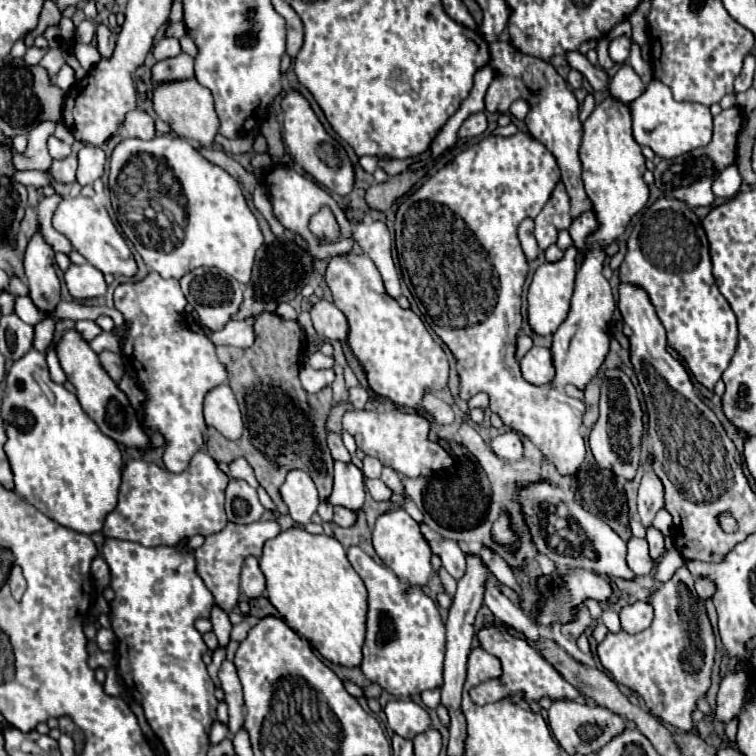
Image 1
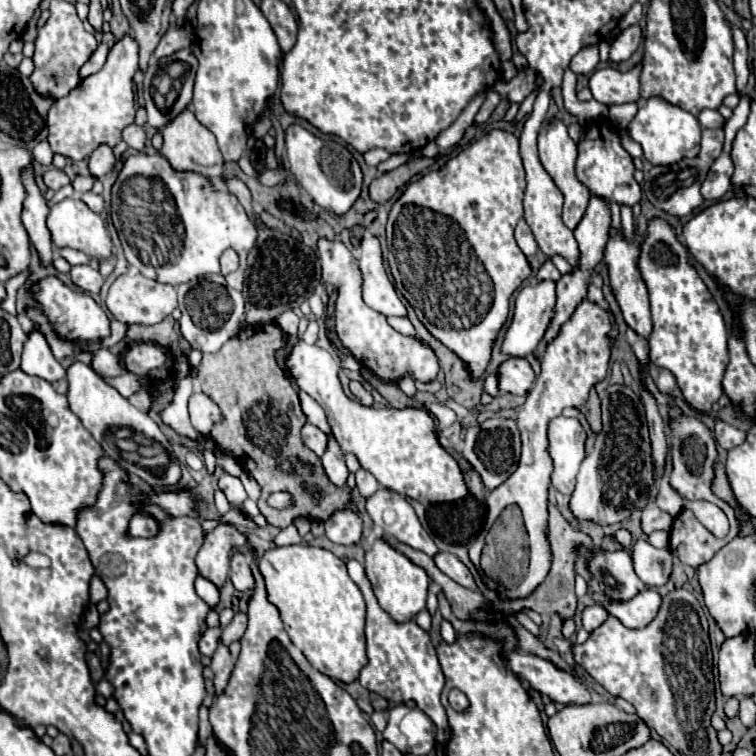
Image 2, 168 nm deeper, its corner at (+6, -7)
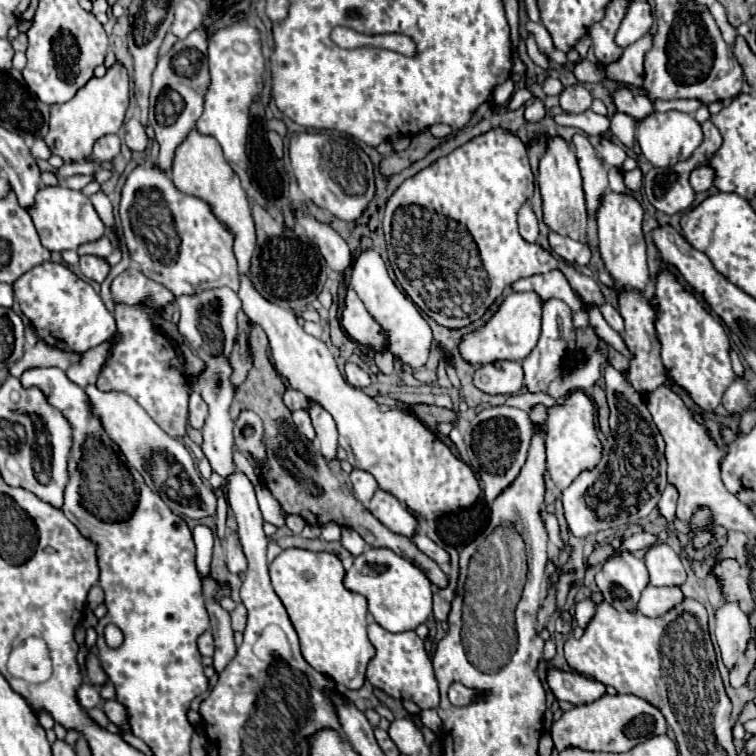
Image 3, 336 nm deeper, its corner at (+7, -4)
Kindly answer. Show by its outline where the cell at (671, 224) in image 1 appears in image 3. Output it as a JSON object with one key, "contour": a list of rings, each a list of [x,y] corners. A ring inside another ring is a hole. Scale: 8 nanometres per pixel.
{"contour":[[[659,272],[651,302],[657,306],[657,334],[663,346],[661,360],[669,378],[687,390],[701,410],[713,412],[721,404],[727,386],[735,380],[729,360],[729,338],[721,322],[669,272]]]}

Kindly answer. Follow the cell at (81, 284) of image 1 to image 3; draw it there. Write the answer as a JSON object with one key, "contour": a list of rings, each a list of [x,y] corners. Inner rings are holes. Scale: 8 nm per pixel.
{"contour":[[[81,256],[79,260],[79,266],[81,266],[81,272],[89,278],[89,280],[95,280],[95,282],[103,282],[105,276],[109,274],[109,264],[105,258],[99,258],[99,256]]]}

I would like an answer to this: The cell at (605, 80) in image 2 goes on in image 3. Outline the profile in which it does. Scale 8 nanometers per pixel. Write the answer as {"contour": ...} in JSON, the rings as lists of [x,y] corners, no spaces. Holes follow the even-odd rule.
{"contour":[[[619,88],[613,94],[613,100],[615,100],[615,106],[617,106],[619,112],[625,112],[627,116],[633,116],[635,124],[639,124],[645,116],[649,116],[653,112],[651,102],[645,96],[639,96],[639,94],[631,92],[629,88]]]}

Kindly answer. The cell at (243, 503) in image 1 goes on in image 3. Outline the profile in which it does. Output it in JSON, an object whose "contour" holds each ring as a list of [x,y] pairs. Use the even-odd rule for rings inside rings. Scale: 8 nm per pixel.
{"contour":[[[217,288],[217,290],[207,290],[197,296],[179,296],[177,306],[181,312],[179,320],[179,332],[185,336],[189,346],[199,354],[199,358],[205,362],[205,374],[197,376],[197,384],[193,386],[201,398],[209,406],[209,416],[203,426],[203,452],[213,468],[213,472],[221,474],[223,478],[235,472],[233,464],[233,424],[229,416],[229,406],[233,402],[235,386],[231,384],[231,366],[229,366],[229,354],[235,344],[237,336],[237,312],[241,310],[241,300],[239,296],[229,290],[229,288]]]}

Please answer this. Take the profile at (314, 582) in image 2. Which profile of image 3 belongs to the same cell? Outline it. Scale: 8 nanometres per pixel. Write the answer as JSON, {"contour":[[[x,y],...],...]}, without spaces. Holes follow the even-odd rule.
{"contour":[[[289,548],[269,564],[269,576],[299,634],[303,658],[339,688],[361,688],[375,648],[367,638],[367,600],[343,586],[345,568],[341,560],[329,552]]]}

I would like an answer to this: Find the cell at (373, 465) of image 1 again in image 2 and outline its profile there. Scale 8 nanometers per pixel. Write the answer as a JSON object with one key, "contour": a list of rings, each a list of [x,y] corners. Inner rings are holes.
{"contour":[[[358,469],[356,471],[356,489],[360,491],[362,497],[370,497],[380,489],[380,483],[376,481],[376,477],[370,471]]]}

